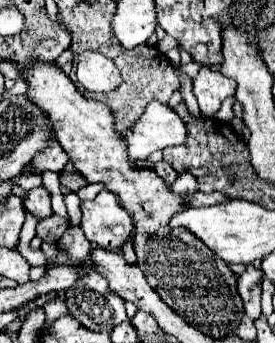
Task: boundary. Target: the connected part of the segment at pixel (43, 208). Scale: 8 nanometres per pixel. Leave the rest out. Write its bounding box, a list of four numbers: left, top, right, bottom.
[25,186,53,218]

